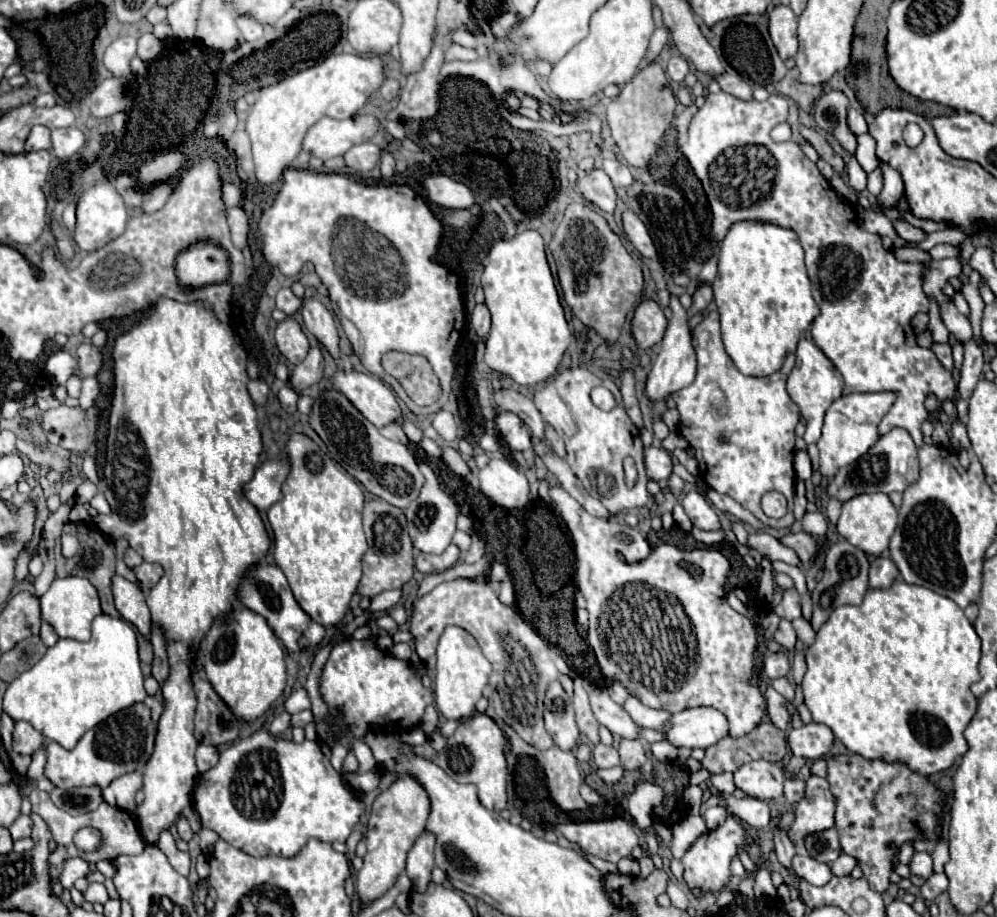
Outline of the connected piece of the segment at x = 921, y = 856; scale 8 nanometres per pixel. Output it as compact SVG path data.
M925 851L923 853L915 853L909 869L911 869L911 873L927 879L933 873L933 869L931 869L931 855L925 853Z

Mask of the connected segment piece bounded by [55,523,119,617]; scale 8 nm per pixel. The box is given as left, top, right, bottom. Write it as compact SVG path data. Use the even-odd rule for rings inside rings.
M67 523L63 527L63 533L69 533L69 535L77 535L79 539L79 553L75 557L63 557L59 551L55 553L55 561L57 561L57 577L67 577L67 575L77 575L77 577L85 577L89 579L97 591L99 591L99 599L101 599L101 609L103 613L107 615L117 615L119 611L115 609L113 605L113 593L111 593L111 579L115 575L115 563L117 563L117 557L113 559L113 551L115 551L115 545L109 545L109 541L103 537L103 539L95 539L93 531L87 527L87 525L77 525L77 523Z

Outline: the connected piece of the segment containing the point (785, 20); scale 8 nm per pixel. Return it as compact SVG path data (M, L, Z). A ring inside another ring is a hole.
M777 5L769 15L769 33L779 51L779 57L785 61L797 53L797 17L785 5Z

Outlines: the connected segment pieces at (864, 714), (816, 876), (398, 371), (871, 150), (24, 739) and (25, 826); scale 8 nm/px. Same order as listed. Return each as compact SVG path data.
M895 581L889 589L869 589L865 593L861 605L843 605L843 607L837 607L829 615L827 623L819 629L815 643L811 647L807 647L807 673L801 681L801 689L805 693L805 705L809 707L813 721L825 723L851 753L857 753L865 759L879 757L885 761L903 761L921 775L933 775L933 773L949 769L969 749L969 745L963 737L963 731L977 711L977 699L969 687L971 687L971 683L981 679L981 675L977 671L979 659L981 659L981 639L977 637L971 621L963 615L963 609L955 601L951 601L949 597L943 597L927 587L909 585L905 581Z
M795 855L793 863L791 863L791 869L799 879L809 881L811 885L825 885L833 877L829 865L819 863L809 855Z
M389 351L383 355L383 369L395 377L417 405L431 405L441 397L441 385L429 361L421 355Z
M865 133L865 135L857 137L857 143L859 143L859 147L857 147L855 157L857 157L859 165L865 169L865 173L869 173L879 165L879 159L875 155L875 139L869 133Z
M15 721L13 751L33 755L43 745L43 741L45 741L43 735L37 733L37 729L33 729L33 725L29 725L27 721Z
M19 815L19 817L17 817L17 821L9 827L9 831L11 831L11 837L13 837L13 839L29 837L29 835L31 835L31 829L33 829L31 815Z

